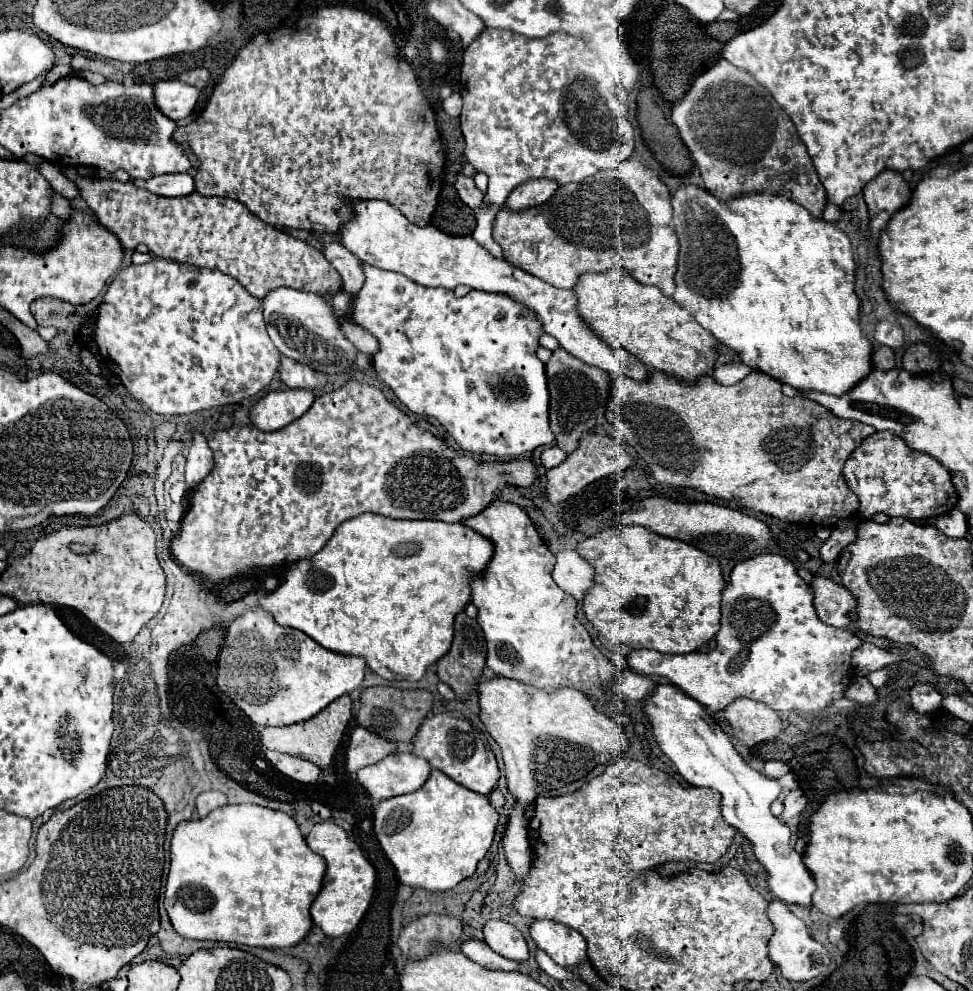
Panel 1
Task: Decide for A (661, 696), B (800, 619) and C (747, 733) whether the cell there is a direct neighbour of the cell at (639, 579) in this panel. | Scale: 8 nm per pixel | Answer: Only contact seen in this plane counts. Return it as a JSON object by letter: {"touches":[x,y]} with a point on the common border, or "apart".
{"A":"apart","B":{"touches":[720,607]},"C":"apart"}

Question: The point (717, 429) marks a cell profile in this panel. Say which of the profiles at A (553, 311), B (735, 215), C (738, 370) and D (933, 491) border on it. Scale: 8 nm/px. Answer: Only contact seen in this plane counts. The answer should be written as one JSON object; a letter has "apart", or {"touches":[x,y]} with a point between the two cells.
{"A":{"touches":[633,378]},"B":{"touches":[769,375]},"C":{"touches":[726,384]},"D":{"touches":[844,476]}}

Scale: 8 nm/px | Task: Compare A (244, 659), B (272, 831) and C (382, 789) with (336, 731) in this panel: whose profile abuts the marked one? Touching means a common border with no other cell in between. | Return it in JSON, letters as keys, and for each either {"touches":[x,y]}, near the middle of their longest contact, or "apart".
{"A":{"touches":[305,720]},"B":"apart","C":"apart"}

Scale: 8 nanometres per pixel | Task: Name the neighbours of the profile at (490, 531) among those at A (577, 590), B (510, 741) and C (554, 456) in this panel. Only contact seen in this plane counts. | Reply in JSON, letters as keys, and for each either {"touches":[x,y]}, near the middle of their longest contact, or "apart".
{"A":{"touches":[559,586]},"B":{"touches":[544,688]},"C":"apart"}

